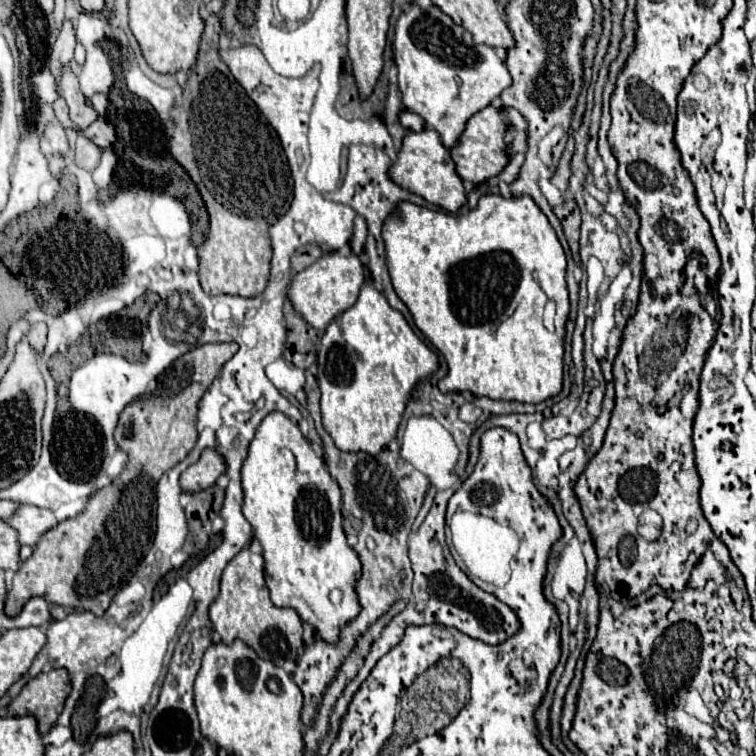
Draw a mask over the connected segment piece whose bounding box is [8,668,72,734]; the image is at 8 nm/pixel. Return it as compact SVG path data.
M66 668L42 672L10 702L8 712L12 716L34 716L38 720L40 734L48 734L52 724L56 724L70 690L72 684Z

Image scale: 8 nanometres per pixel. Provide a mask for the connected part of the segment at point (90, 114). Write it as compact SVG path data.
M66 68L62 74L62 94L66 98L66 104L69 108L70 120L80 128L88 128L96 118L96 110L88 104L88 100L84 98L84 94L78 88L78 78Z

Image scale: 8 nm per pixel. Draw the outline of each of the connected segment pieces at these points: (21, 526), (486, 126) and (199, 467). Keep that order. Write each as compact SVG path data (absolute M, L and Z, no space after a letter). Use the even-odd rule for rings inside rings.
M20 506L18 512L8 520L18 534L20 534L20 544L36 546L40 536L48 530L52 530L58 520L52 510L48 508L38 508L38 506Z
M494 106L480 110L468 120L466 130L460 138L460 144L450 150L456 162L456 172L460 174L462 180L472 182L472 184L482 184L504 170L504 164L508 164L510 160L508 148L504 148L504 132L506 132L506 124L502 120L502 112Z
M206 448L200 460L184 470L180 476L180 486L184 492L200 492L214 486L222 472L224 460L220 460L220 452L216 452L216 448Z

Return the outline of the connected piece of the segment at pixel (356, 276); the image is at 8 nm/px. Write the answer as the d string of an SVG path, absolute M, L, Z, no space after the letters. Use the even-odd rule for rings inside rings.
M328 254L292 278L288 288L288 298L294 304L296 312L308 324L312 324L316 330L324 330L336 316L340 316L340 312L352 308L360 292L360 284L364 284L364 280L366 280L364 266L358 260L358 256Z

